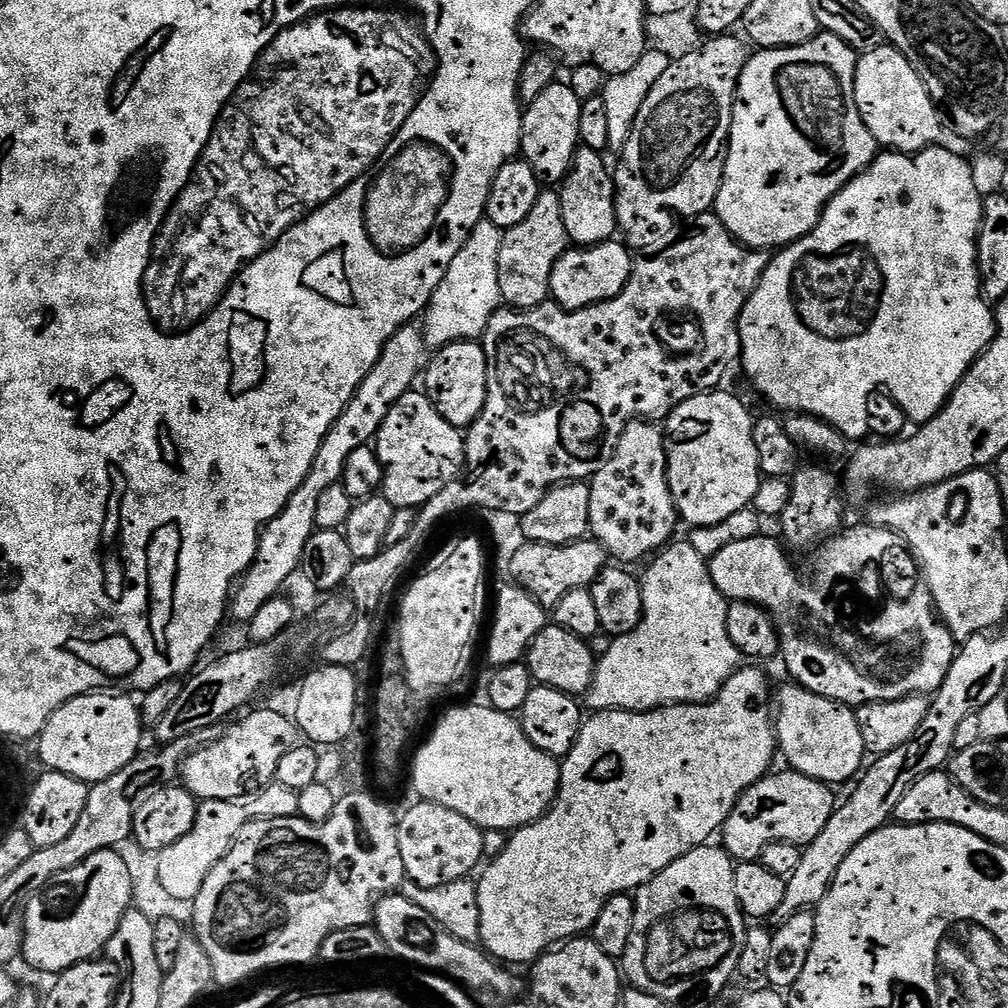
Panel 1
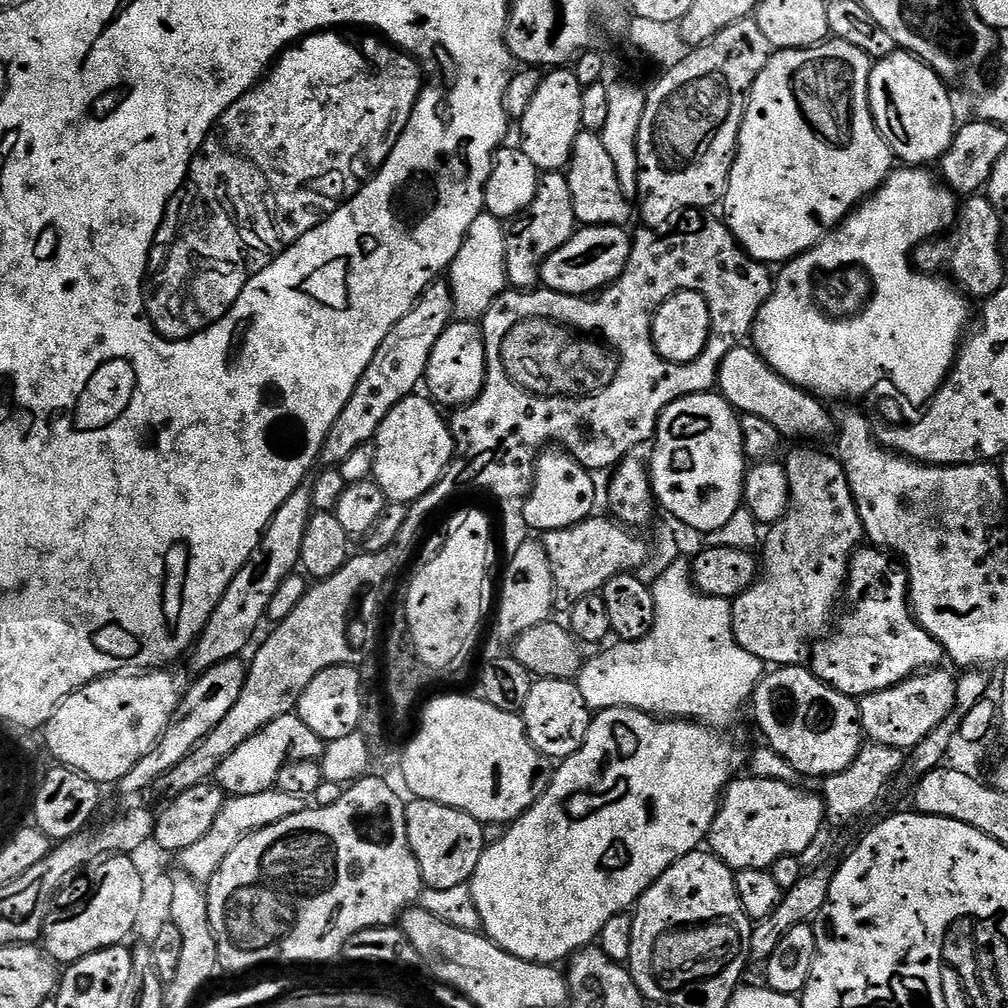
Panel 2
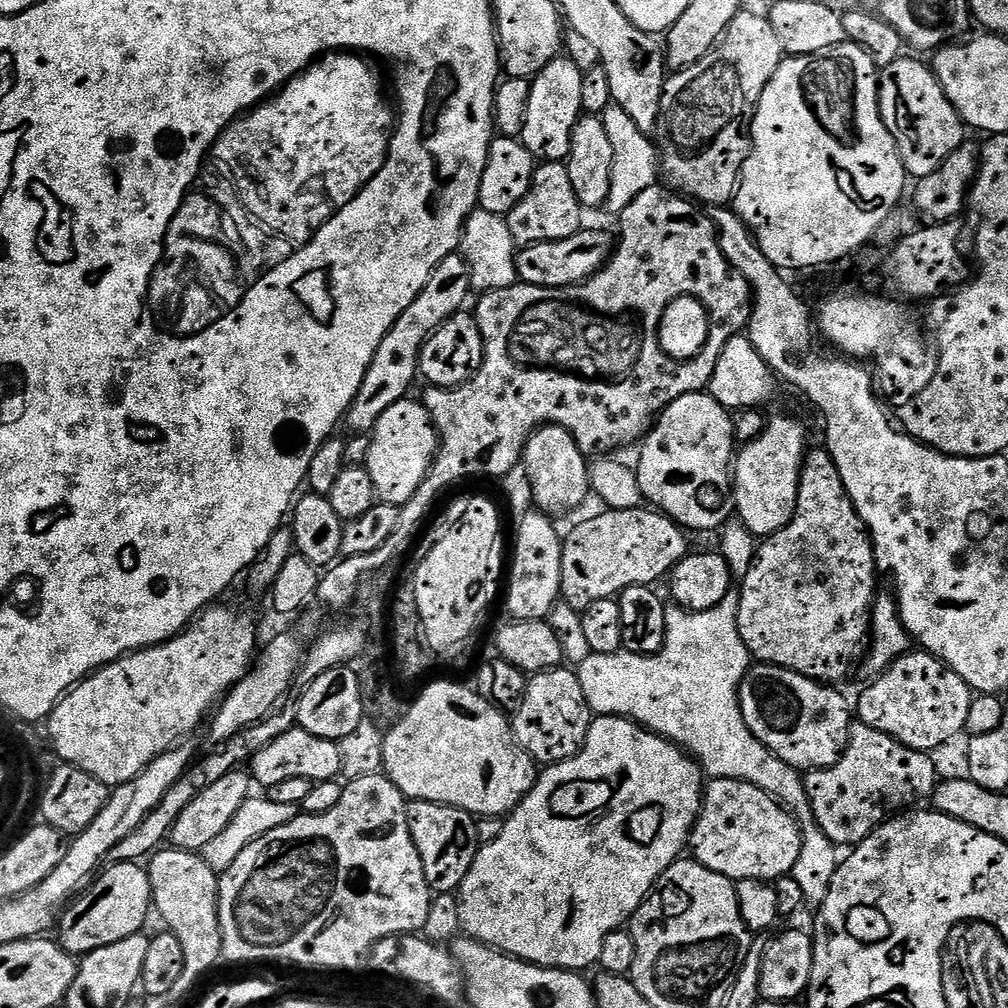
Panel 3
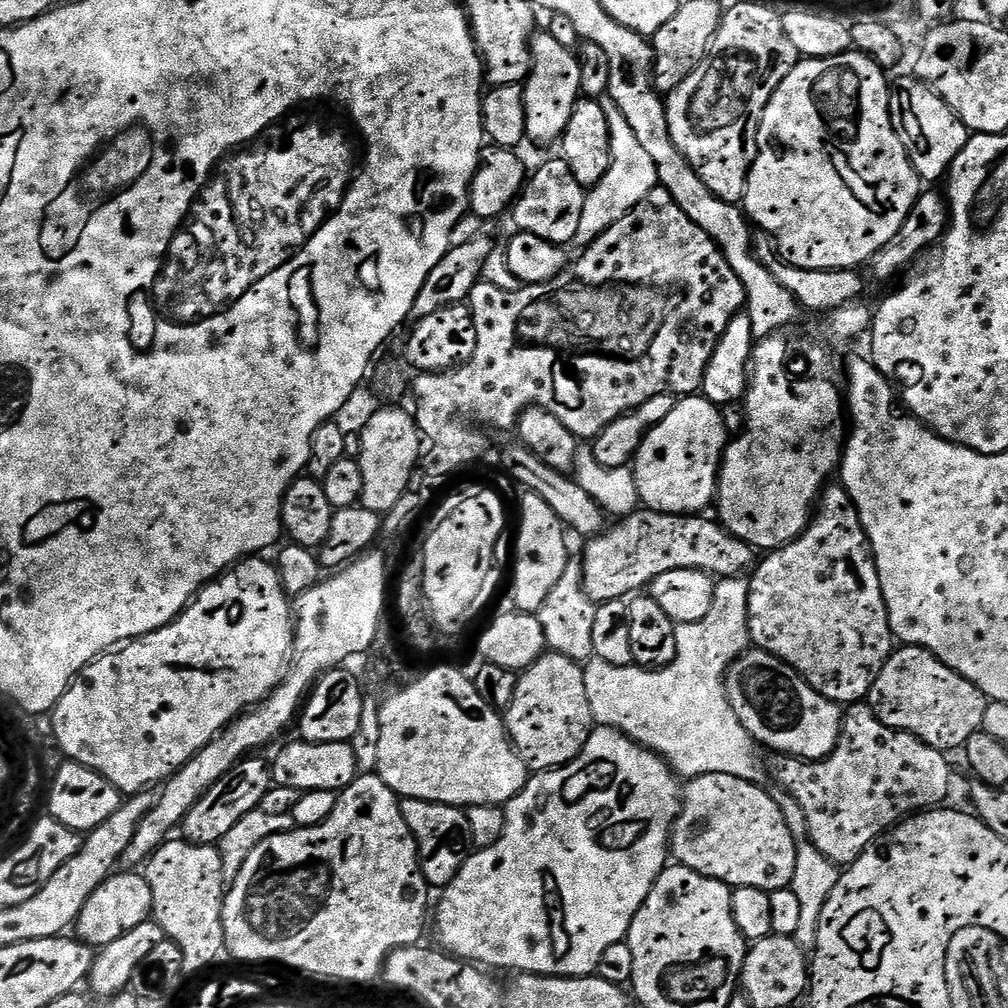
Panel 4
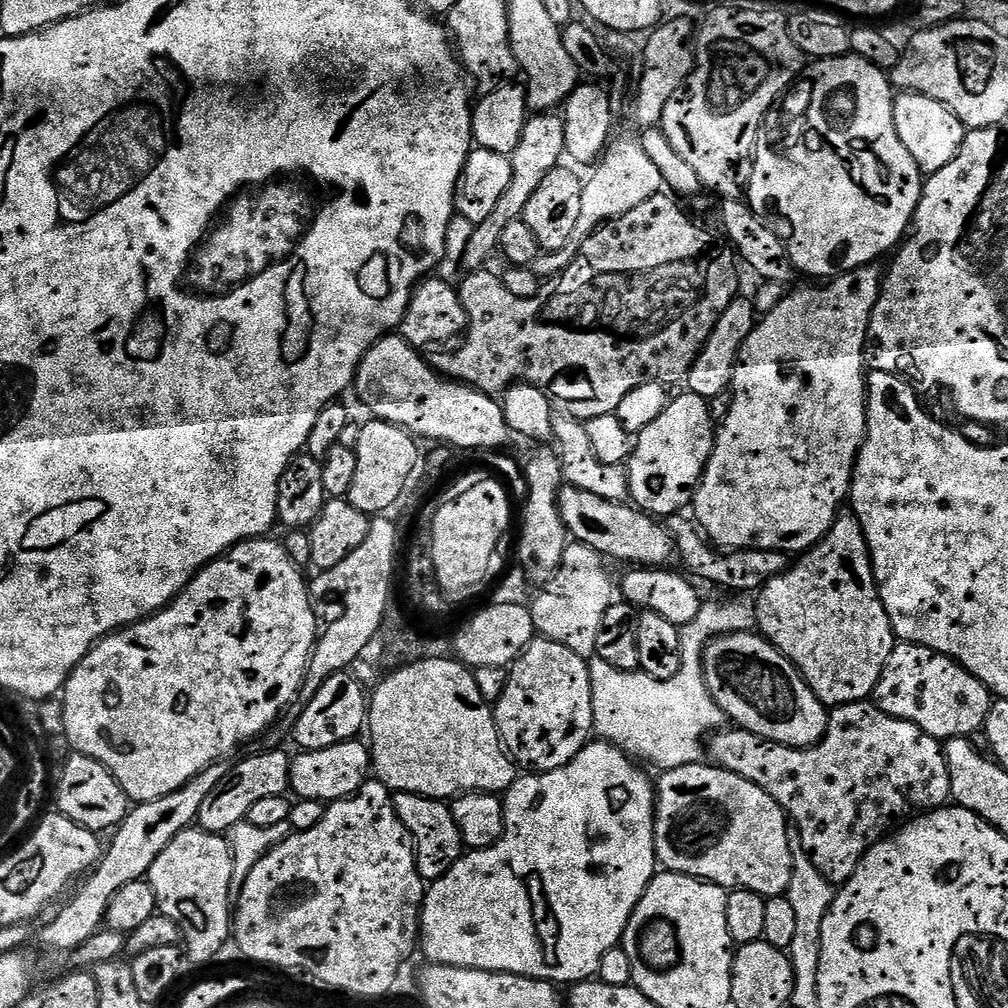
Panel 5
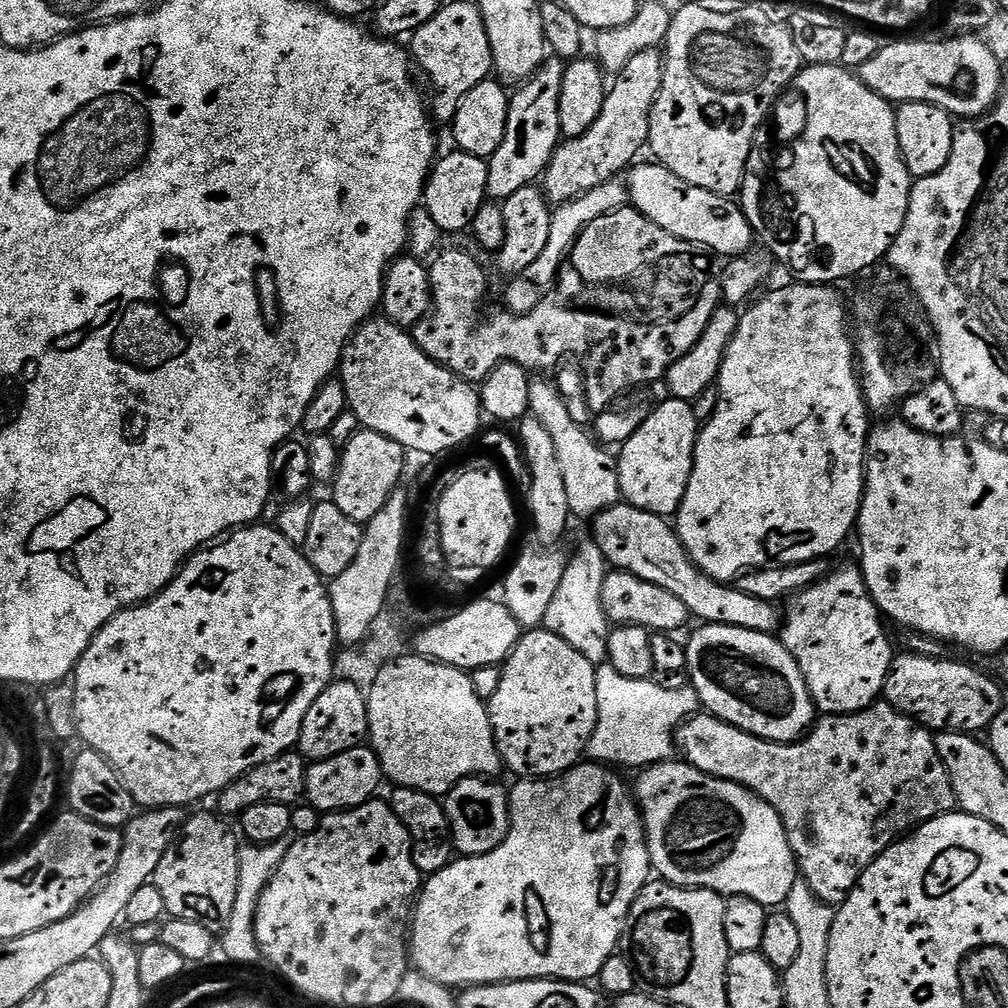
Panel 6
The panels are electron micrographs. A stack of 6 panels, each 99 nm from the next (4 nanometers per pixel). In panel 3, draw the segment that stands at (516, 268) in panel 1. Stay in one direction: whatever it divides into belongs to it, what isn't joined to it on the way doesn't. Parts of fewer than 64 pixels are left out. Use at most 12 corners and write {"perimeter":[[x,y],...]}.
{"perimeter":[[567,163],[537,167],[506,219],[517,245],[570,238],[582,205]]}

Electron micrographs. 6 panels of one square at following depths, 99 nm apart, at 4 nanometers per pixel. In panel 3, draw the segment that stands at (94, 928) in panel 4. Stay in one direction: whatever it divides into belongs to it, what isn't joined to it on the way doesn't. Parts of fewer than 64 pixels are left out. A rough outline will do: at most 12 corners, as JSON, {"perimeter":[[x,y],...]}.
{"perimeter":[[109,863],[63,909],[58,943],[83,957],[141,935],[147,871]]}

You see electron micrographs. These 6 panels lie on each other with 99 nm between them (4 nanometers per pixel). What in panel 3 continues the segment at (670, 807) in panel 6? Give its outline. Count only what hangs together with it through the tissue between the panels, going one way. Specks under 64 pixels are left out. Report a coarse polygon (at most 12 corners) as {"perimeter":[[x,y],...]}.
{"perimeter":[[712,780],[691,855],[733,882],[775,882],[802,850],[779,800]]}

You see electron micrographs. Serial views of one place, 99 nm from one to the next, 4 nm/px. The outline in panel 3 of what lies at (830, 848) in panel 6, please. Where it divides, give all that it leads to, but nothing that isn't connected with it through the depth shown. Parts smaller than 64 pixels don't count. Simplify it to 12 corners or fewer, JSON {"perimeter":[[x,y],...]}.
{"perimeter":[[856,722],[804,776],[822,834],[862,843],[936,791],[933,757]]}

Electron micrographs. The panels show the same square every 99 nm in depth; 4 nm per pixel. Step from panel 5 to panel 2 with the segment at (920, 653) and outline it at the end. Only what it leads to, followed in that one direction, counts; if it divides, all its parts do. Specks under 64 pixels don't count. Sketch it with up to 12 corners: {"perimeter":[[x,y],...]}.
{"perimeter":[[925,670],[859,697],[871,743],[911,750],[954,708],[956,680]]}

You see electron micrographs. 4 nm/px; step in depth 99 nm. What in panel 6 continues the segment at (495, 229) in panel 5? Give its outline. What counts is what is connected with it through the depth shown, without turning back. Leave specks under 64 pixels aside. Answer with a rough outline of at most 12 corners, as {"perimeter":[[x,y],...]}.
{"perimeter":[[565,61],[509,97],[506,134],[488,160],[489,195],[543,177],[562,143]]}

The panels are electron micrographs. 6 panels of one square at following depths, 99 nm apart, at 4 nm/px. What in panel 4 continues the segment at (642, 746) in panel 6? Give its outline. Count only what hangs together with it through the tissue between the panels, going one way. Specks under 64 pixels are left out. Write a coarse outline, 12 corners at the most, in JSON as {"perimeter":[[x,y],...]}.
{"perimeter":[[747,575],[677,625],[665,668],[583,665],[593,721],[677,777],[766,768],[724,685]]}

